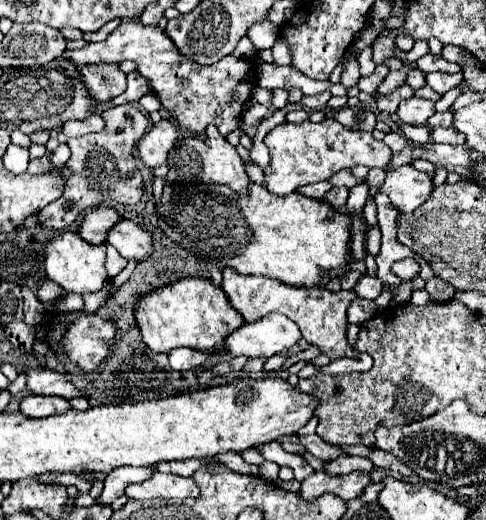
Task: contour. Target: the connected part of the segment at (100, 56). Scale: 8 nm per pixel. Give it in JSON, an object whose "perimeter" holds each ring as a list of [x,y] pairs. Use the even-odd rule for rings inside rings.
{"perimeter":[[[139,20],[121,22],[103,42],[85,44],[81,50],[65,50],[63,56],[77,66],[93,62],[123,62],[133,60],[139,64],[139,72],[149,80],[151,90],[159,96],[161,104],[171,110],[171,116],[179,122],[179,128],[187,134],[203,136],[209,124],[215,124],[223,136],[239,126],[243,106],[251,98],[255,70],[251,60],[225,56],[217,64],[201,66],[187,56],[179,54],[175,44],[157,26],[143,26]]]}

